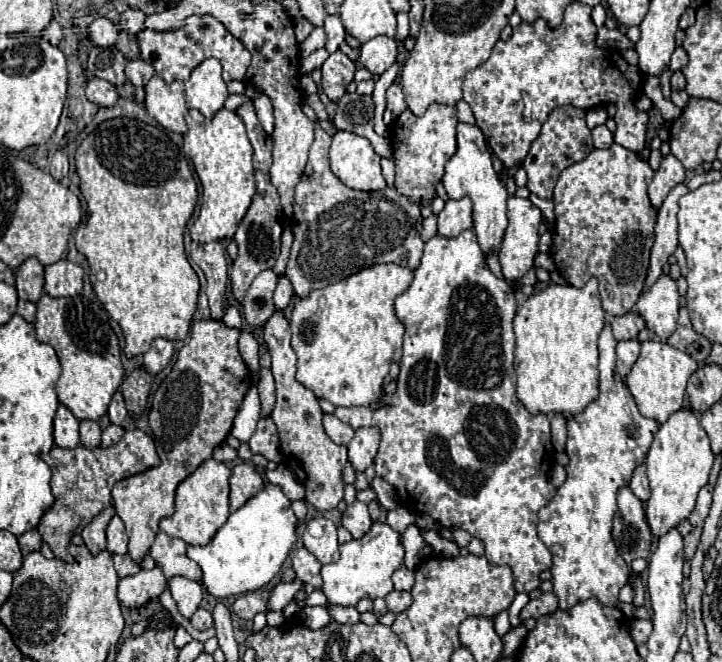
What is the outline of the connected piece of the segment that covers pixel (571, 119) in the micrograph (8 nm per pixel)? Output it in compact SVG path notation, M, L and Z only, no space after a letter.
M559 106L549 114L549 120L541 128L541 136L533 142L523 168L527 170L527 188L531 194L553 200L553 188L563 168L573 166L587 158L587 154L593 150L591 142L591 130L585 126L585 112L575 106Z

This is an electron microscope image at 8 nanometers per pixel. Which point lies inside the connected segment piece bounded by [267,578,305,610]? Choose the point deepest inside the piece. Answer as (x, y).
(283, 594)

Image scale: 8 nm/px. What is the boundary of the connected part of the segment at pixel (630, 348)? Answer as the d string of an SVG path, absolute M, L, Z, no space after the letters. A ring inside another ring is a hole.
M619 342L617 344L617 372L619 376L625 380L625 376L629 374L629 370L633 368L635 360L639 358L639 342Z

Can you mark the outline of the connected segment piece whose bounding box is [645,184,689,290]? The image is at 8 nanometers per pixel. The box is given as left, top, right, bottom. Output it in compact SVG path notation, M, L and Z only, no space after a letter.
M685 184L675 186L667 200L663 202L659 214L657 214L657 226L655 226L655 244L651 248L651 264L645 280L645 290L649 290L657 278L663 274L663 266L667 264L669 256L677 248L677 210L679 210L679 198L685 196L689 190Z

